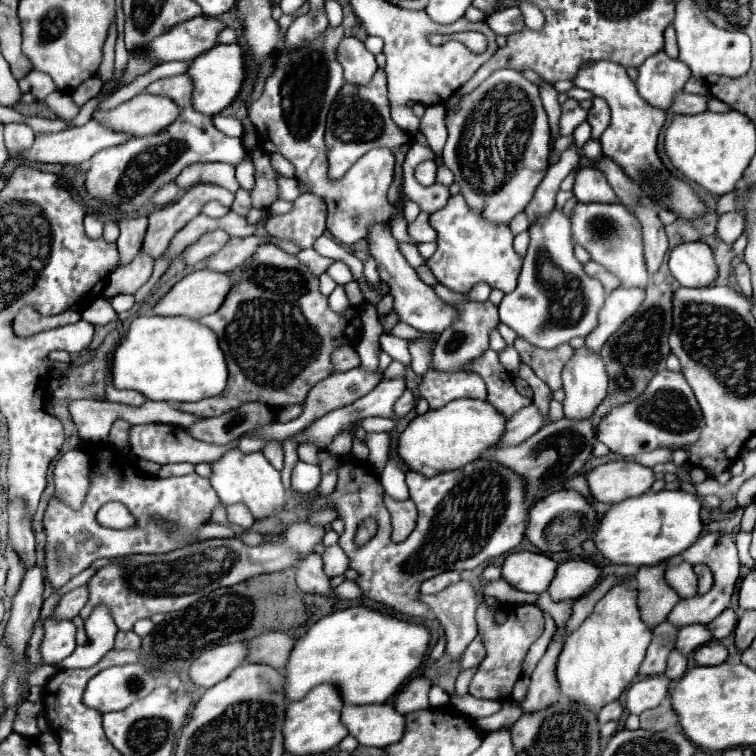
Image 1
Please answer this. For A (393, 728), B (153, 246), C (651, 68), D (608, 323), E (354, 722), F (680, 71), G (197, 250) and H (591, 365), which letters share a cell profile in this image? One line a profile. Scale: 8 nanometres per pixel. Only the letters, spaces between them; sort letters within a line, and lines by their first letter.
A E
B
C F
D
G
H

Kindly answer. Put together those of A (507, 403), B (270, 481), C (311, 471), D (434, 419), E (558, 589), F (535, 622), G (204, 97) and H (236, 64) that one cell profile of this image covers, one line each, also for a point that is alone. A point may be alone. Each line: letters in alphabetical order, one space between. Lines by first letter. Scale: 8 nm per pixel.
A
B
C
D
E
F
G H

